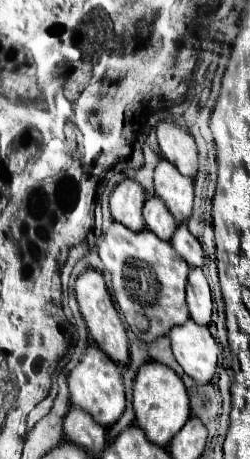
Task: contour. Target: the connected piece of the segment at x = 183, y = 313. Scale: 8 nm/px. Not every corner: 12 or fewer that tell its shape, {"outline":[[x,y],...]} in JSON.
{"outline":[[115,221],[97,251],[131,331],[189,321],[189,265]]}

